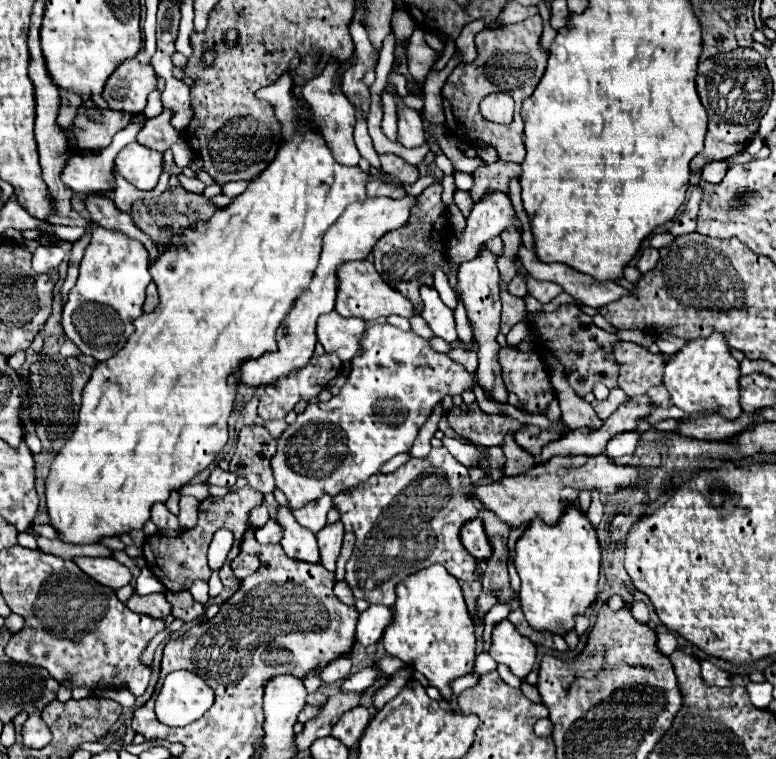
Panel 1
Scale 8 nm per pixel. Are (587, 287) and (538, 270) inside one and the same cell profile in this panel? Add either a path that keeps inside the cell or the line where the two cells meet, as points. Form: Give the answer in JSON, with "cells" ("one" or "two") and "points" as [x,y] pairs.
{"cells":"one","points":[[560,272]]}

